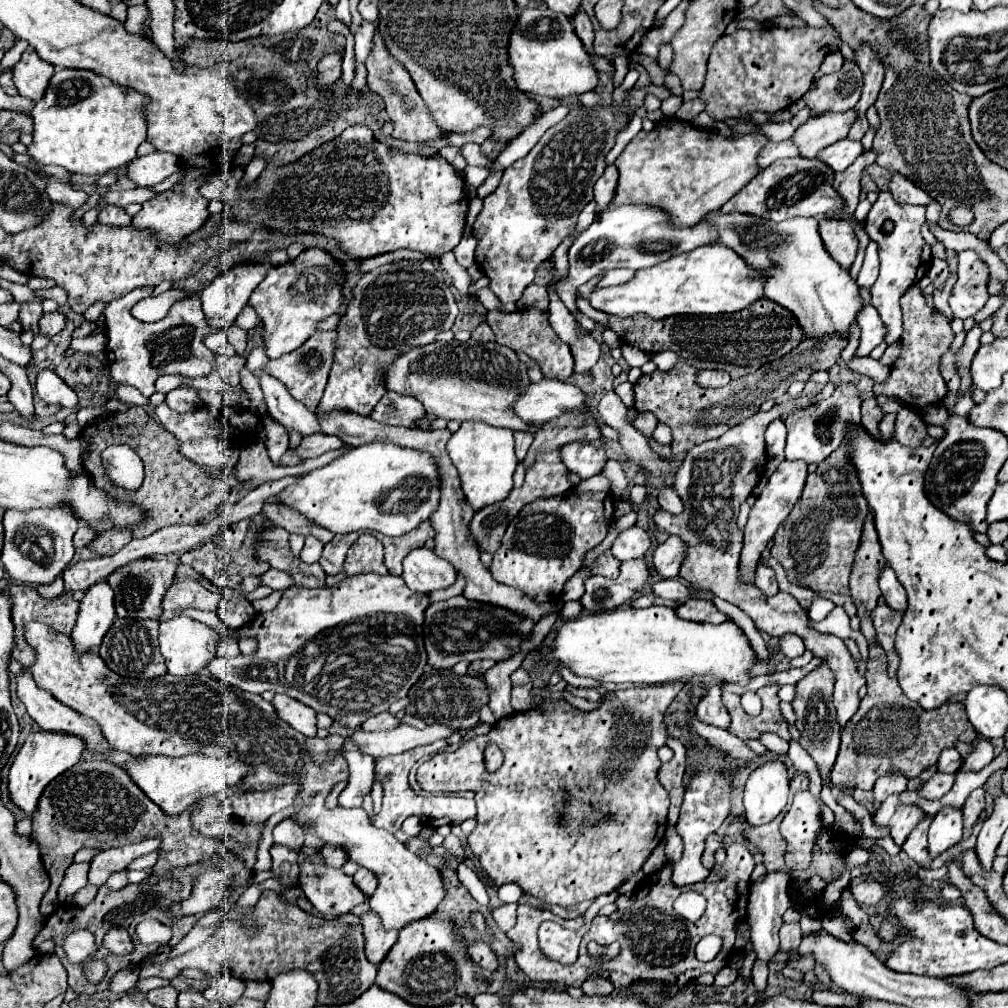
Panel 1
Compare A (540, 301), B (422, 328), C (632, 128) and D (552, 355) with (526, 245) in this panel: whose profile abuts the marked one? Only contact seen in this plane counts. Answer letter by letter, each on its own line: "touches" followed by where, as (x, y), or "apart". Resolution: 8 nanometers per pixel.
A: touches (520, 296)
B: apart
C: touches (616, 138)
D: touches (507, 312)

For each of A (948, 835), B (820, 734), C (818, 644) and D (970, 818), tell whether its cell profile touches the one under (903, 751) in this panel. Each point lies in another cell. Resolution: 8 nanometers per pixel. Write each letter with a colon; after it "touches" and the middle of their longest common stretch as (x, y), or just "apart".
A: apart
B: touches (837, 753)
C: touches (854, 714)
D: apart

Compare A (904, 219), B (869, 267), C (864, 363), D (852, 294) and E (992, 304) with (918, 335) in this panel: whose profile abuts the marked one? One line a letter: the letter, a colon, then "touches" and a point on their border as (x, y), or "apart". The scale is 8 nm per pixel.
A: touches (901, 309)
B: apart
C: touches (885, 378)
D: apart
E: apart

